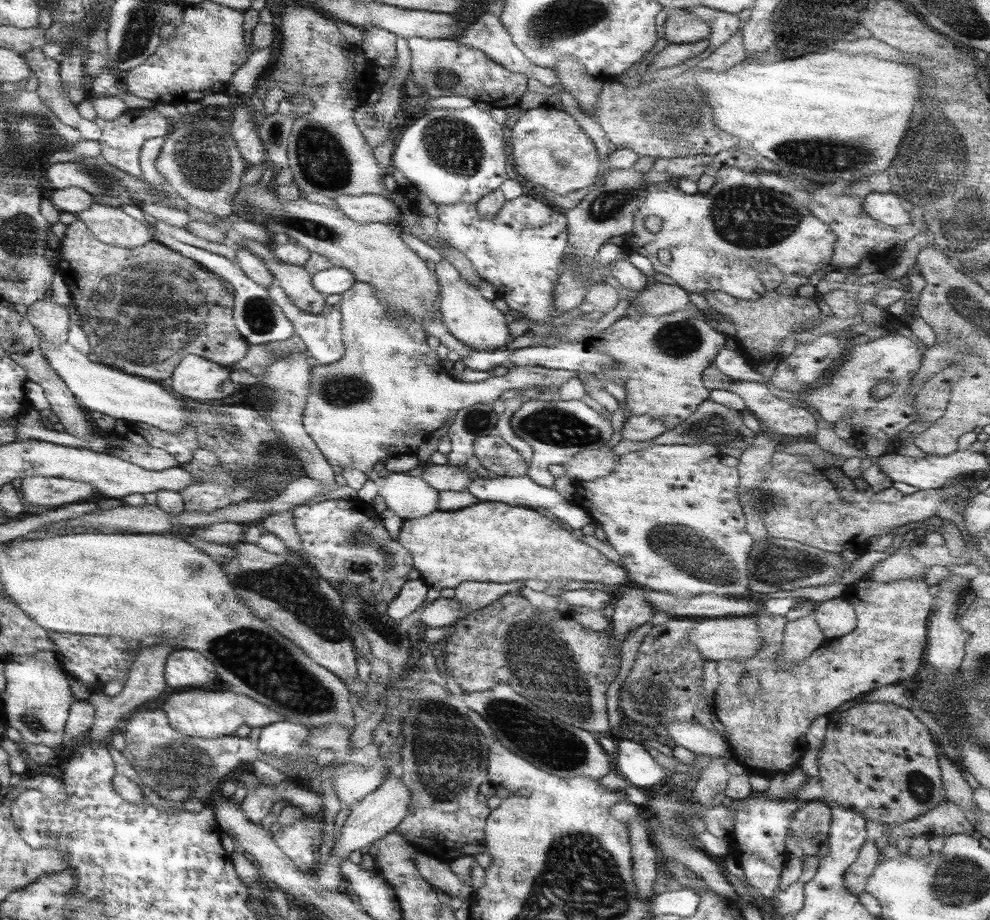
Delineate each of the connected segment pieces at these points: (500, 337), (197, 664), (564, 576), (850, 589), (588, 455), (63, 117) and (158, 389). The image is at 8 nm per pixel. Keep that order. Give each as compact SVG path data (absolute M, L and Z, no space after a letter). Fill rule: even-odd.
M448 260L435 262L435 275L440 285L438 309L440 320L447 326L450 334L469 346L471 350L495 350L511 342L505 314L494 307L491 300L483 297L476 287L462 279L458 270Z
M179 649L167 658L165 674L165 682L170 688L204 688L219 678L211 660L186 649Z
M479 502L456 512L432 512L428 516L406 519L397 541L412 555L413 567L420 572L426 585L442 590L456 589L464 582L492 582L506 584L514 581L540 580L543 582L569 582L604 584L604 589L615 593L633 583L620 565L607 559L599 550L578 540L570 529L554 522L537 510L522 506L508 506L502 502Z
M872 578L864 579L863 581L856 582L856 584L850 584L846 586L846 590L844 590L844 594L842 598L846 600L850 604L850 606L854 607L857 623L852 632L845 634L841 637L835 637L832 640L826 641L823 646L821 646L818 650L814 651L812 654L809 654L805 660L799 660L795 662L795 665L792 665L789 669L783 669L778 663L779 656L781 656L781 652L783 648L781 647L782 639L783 639L783 630L786 622L788 621L785 616L774 616L773 614L768 614L765 610L760 609L755 615L757 625L761 630L761 635L763 636L763 644L761 644L761 648L759 651L752 657L748 658L746 662L738 662L736 660L719 660L717 661L717 672L718 672L718 687L716 688L715 696L713 697L713 706L712 706L712 714L721 722L723 729L726 731L726 736L728 736L729 747L731 748L733 754L733 760L737 760L737 762L745 768L745 770L749 770L749 772L756 773L757 771L761 776L771 778L778 774L785 774L786 772L792 772L801 762L803 758L803 754L808 750L809 746L805 740L805 735L808 733L808 729L812 724L813 720L820 718L821 716L825 716L826 714L831 713L835 708L838 708L844 702L858 698L861 695L866 695L871 691L876 690L878 687L886 686L886 685L895 685L896 683L900 684L901 680L909 679L914 675L916 670L920 668L920 665L924 664L924 656L925 656L925 648L927 645L927 630L928 626L926 626L926 620L931 615L931 611L933 610L935 604L935 598L929 592L928 584L923 578L904 578L902 580L894 580L890 583L878 583L874 582ZM744 673L752 673L758 677L758 680L761 684L761 693L754 698L748 698L744 696L737 688L737 684L739 683L739 678Z
M588 448L572 457L570 463L564 463L565 476L574 482L592 481L597 477L608 476L614 472L618 456L612 452L602 452L600 449Z
M41 49L32 50L24 55L31 72L39 80L37 93L45 106L66 126L72 126L80 132L81 140L98 141L101 128L93 121L82 118L78 108L64 88L59 75L59 58L44 56Z
M41 338L40 346L46 360L67 384L79 404L91 412L100 412L116 420L130 420L130 422L136 422L136 425L141 423L152 426L164 432L180 432L189 424L191 412L187 409L185 402L174 398L160 384L148 382L144 378L138 378L120 370L116 372L112 370L111 365L94 363L86 354L78 352L68 342L53 346Z

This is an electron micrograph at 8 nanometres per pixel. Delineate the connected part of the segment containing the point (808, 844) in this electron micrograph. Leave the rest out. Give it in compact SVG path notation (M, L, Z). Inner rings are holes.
M803 802L794 812L789 834L802 850L804 858L815 856L822 860L829 853L828 837L831 827L831 808L826 802Z

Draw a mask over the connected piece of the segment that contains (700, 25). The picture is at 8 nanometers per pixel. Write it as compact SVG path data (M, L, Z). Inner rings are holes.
M670 10L665 23L664 37L670 44L696 43L708 39L710 35L708 24L694 17L689 10Z

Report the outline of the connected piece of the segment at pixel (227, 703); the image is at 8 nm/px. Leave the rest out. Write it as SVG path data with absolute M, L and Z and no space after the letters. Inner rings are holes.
M190 690L180 694L170 694L163 704L163 711L172 730L192 738L220 738L236 734L240 727L252 728L268 727L276 721L283 721L281 714L276 714L272 709L260 704L257 700L236 692L220 690L220 692L206 692L206 690Z

